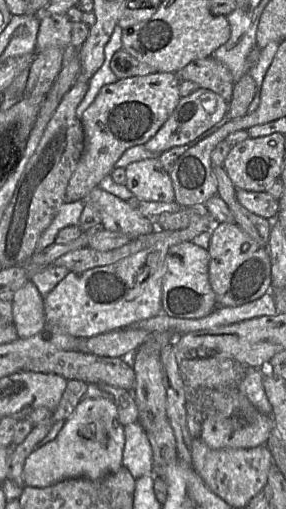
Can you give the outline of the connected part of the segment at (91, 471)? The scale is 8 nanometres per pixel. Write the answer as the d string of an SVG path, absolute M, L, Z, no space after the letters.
M110 394L84 397L55 439L38 444L27 457L23 468L25 486L45 488L75 477L97 479L123 466L124 426Z

